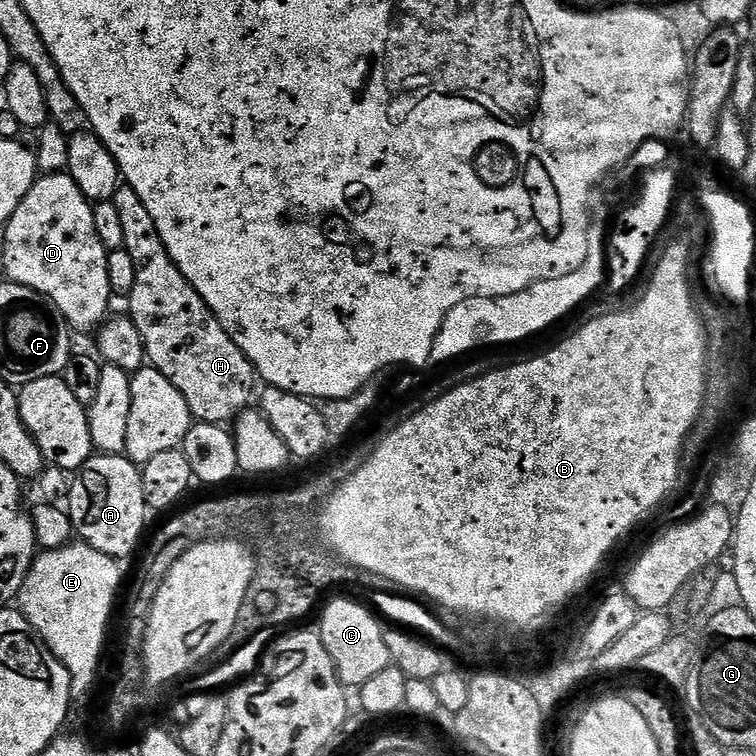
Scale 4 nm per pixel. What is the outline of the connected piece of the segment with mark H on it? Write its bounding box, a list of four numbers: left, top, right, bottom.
[111,186,258,425]

